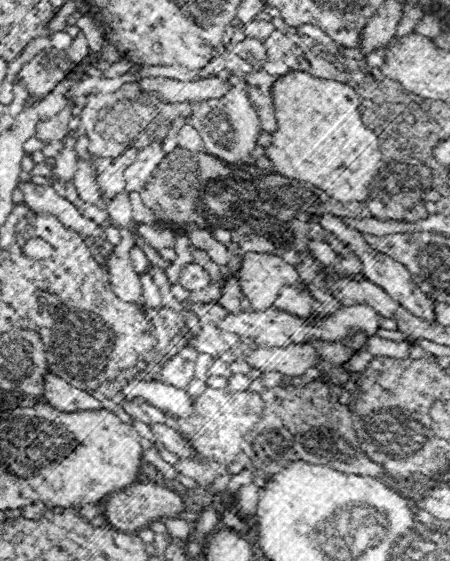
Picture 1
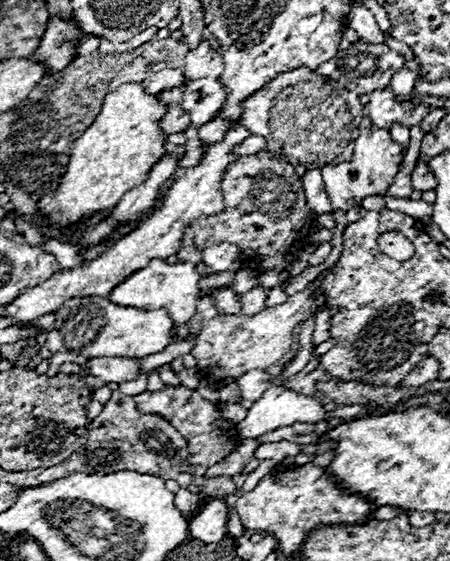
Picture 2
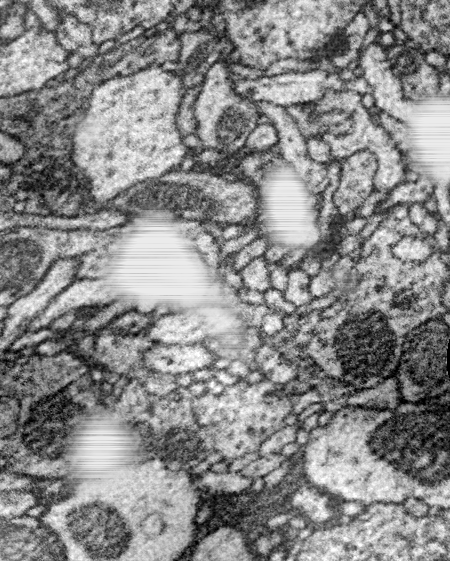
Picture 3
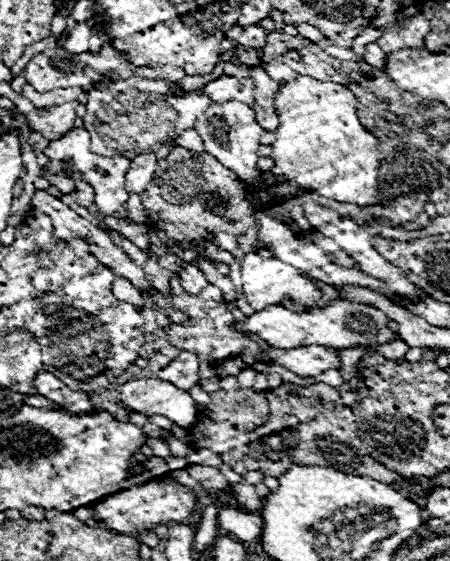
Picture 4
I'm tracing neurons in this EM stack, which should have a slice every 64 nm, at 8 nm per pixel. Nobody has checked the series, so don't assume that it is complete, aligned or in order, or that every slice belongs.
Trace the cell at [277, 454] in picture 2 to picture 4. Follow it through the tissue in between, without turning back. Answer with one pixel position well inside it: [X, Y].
[42, 459]

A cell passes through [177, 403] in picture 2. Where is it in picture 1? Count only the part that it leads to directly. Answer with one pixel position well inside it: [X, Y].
[221, 419]

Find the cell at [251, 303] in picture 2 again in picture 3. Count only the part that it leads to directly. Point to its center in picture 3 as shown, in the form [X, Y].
[254, 277]

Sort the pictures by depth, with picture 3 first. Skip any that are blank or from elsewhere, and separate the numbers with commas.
3, 1, 4, 2

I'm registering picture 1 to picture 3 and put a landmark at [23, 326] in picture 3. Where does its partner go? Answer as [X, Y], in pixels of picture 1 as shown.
[426, 326]

